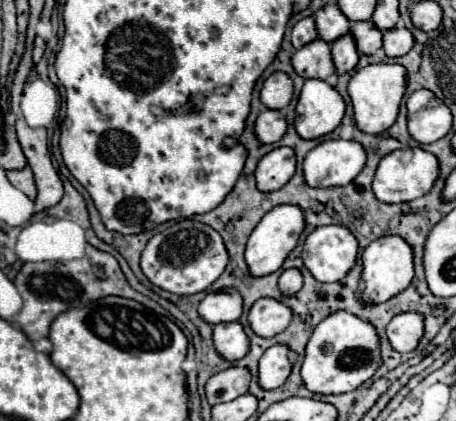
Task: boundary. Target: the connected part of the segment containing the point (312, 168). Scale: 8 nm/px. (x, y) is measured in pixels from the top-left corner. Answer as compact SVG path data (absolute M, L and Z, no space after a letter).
M325 140L307 152L303 176L307 186L347 186L365 166L365 150L355 140Z

